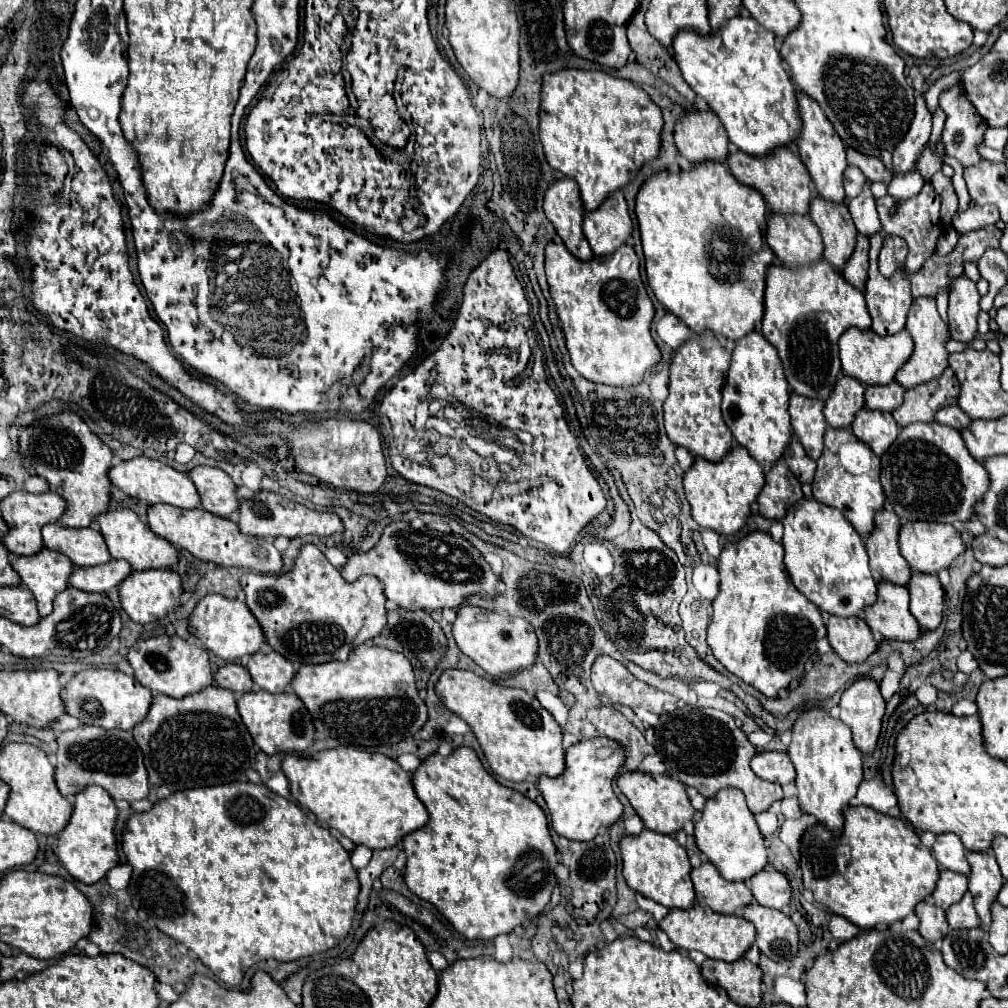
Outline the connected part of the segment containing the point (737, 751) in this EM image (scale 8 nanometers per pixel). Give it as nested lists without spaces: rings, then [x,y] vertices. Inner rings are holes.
[[[690,708],[686,712],[672,712],[660,716],[656,730],[656,750],[662,754],[668,774],[686,786],[696,788],[702,796],[712,798],[724,788],[738,788],[746,794],[748,808],[760,814],[772,806],[772,802],[782,800],[782,786],[760,780],[752,768],[750,760],[756,756],[756,748],[746,738],[744,730],[736,726],[734,718],[722,710],[714,708]]]

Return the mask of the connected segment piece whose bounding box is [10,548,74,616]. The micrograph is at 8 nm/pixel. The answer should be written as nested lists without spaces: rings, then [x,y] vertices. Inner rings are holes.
[[[44,548],[32,556],[12,556],[10,564],[20,574],[22,582],[34,592],[38,612],[48,616],[54,606],[54,596],[68,588],[68,578],[74,570],[70,558]]]

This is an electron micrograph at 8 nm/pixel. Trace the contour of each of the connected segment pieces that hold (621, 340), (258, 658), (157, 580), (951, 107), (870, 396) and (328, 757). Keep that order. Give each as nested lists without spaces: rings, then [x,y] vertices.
[[[564,244],[546,246],[546,278],[566,336],[572,366],[596,384],[616,388],[638,386],[646,372],[662,360],[650,334],[654,318],[652,300],[640,278],[640,260],[630,244],[620,246],[608,258],[582,262]]]
[[[262,650],[258,654],[252,654],[246,668],[256,688],[274,694],[286,692],[292,676],[296,676],[296,668],[292,666],[292,662],[288,662],[288,658],[276,654],[274,650]]]
[[[144,570],[144,572],[132,572],[128,576],[128,582],[120,584],[120,602],[126,614],[138,622],[138,624],[150,624],[160,622],[168,618],[170,610],[180,608],[180,596],[182,590],[182,578],[174,570]]]
[[[954,84],[952,88],[944,90],[940,94],[940,108],[946,114],[944,132],[942,132],[942,144],[944,144],[946,156],[956,158],[964,168],[974,166],[976,162],[984,162],[984,156],[980,156],[978,146],[984,144],[984,132],[988,130],[988,124],[984,122],[984,118],[980,118],[980,114],[976,114],[976,108],[966,98],[964,88],[960,84]]]
[[[890,382],[886,386],[868,386],[864,398],[870,410],[892,412],[904,402],[904,388],[898,382]]]
[[[338,746],[312,756],[288,754],[282,770],[290,780],[292,796],[302,806],[354,844],[364,844],[370,850],[392,848],[428,822],[428,812],[414,792],[412,776],[384,754]]]

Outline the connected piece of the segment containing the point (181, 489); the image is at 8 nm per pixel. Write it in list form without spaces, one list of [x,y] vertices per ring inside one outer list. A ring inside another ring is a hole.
[[[136,456],[128,462],[112,466],[108,476],[110,476],[110,482],[116,488],[120,488],[124,494],[138,498],[138,500],[146,500],[148,504],[164,502],[164,504],[172,504],[178,508],[198,508],[200,506],[200,494],[196,494],[196,486],[192,486],[188,474],[170,468],[168,464],[162,464],[160,460]]]

